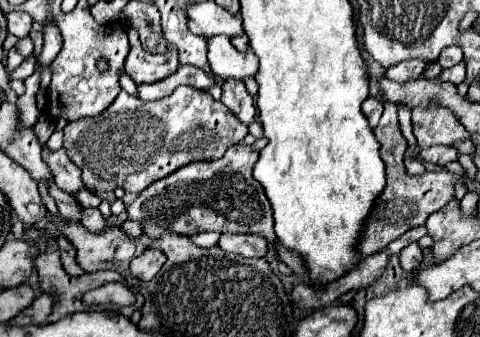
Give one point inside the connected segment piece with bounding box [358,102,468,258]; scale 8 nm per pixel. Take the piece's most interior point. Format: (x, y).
(407, 202)

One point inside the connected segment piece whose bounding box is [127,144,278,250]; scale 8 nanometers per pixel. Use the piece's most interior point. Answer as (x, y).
(221, 195)

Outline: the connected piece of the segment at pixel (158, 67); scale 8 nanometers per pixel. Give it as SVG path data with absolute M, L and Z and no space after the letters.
M134 28L128 30L130 38L130 54L126 58L124 70L136 84L152 84L158 82L178 68L178 54L166 52L166 54L150 54L140 46L138 32Z

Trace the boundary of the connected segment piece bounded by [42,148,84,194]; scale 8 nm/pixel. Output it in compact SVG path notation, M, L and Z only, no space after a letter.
M46 148L46 150L42 150L42 158L48 164L50 172L54 174L54 182L60 190L74 194L74 192L84 188L82 178L80 178L80 168L76 168L76 164L68 160L68 154L64 150L50 152Z

